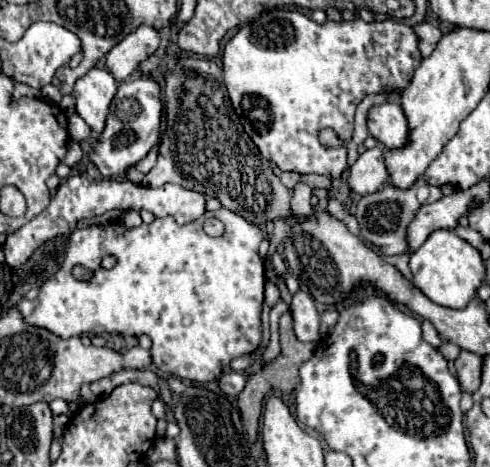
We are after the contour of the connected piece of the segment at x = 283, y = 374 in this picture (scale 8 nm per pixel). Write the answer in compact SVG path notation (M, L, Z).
M283 314L281 316L281 322L279 322L279 332L281 332L281 356L277 358L279 362L271 362L267 366L263 366L263 370L255 372L249 376L247 380L247 386L243 388L243 392L239 394L239 410L241 410L241 422L243 422L243 430L245 430L245 436L249 442L255 442L257 440L257 422L259 422L259 416L261 416L261 406L263 406L263 400L269 392L273 390L279 390L281 394L289 394L295 390L295 386L299 384L299 366L311 358L313 350L315 350L315 344L303 344L295 338L293 334L293 320L291 320L291 314Z

